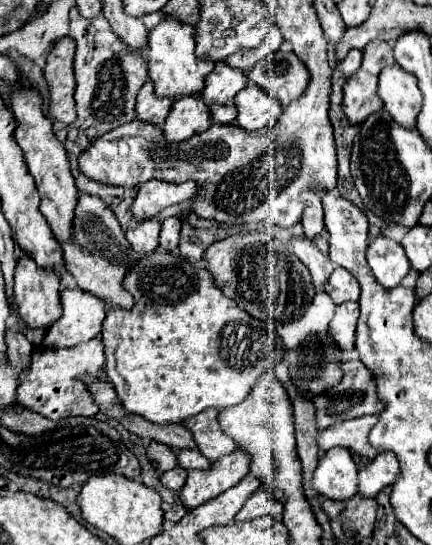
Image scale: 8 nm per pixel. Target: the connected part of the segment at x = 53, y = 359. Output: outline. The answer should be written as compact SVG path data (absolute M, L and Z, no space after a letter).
M90 340L80 346L42 350L32 354L32 362L24 374L20 374L20 386L16 388L16 398L28 410L34 410L50 420L60 420L68 416L94 416L98 406L92 402L88 388L76 380L78 374L104 374L104 344L102 340Z

